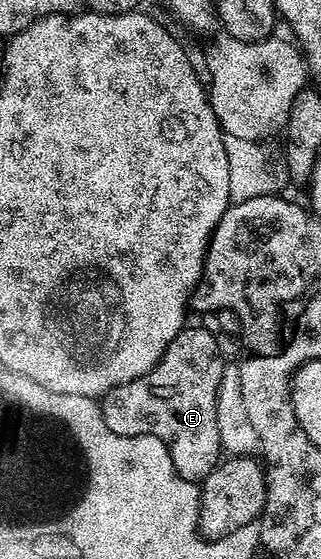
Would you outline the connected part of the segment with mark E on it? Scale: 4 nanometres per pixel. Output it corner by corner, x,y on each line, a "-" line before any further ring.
199,324
186,325
179,336
167,344
167,352
163,352
159,364
155,364
151,372
139,376
139,380
119,384
119,388
111,388
99,402
101,415
111,432
132,438
136,434
150,434
163,440
169,450
171,464
175,464
175,472
195,483
204,480
223,458
216,419
216,397
219,396
220,378
227,362
221,359
221,346
217,338
214,331
204,330

